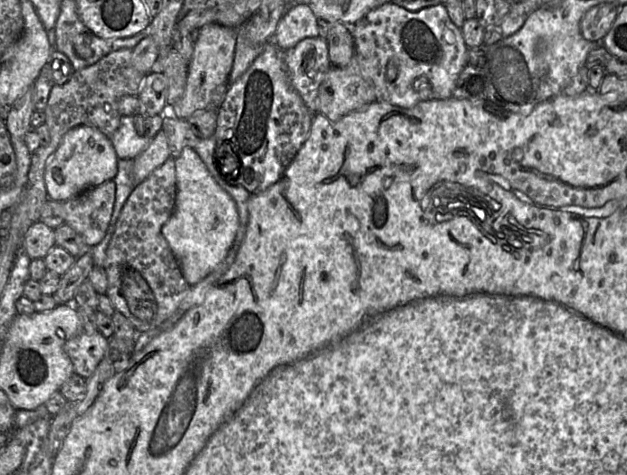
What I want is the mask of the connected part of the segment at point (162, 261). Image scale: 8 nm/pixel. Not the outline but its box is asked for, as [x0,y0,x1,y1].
[103,157,190,332]

